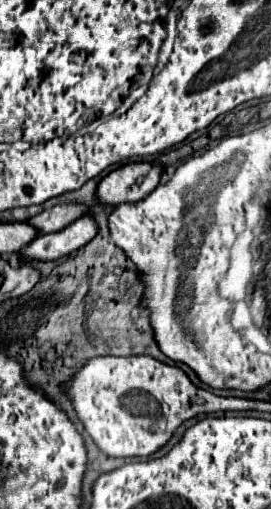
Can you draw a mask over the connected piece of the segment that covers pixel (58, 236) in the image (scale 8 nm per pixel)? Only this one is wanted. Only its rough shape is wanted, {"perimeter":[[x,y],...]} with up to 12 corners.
{"perimeter":[[84,215],[66,229],[38,235],[24,261],[56,261],[96,235]]}

